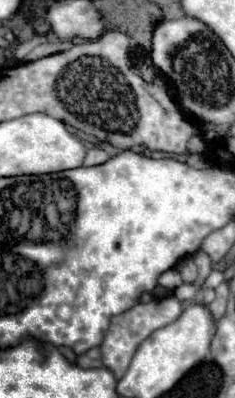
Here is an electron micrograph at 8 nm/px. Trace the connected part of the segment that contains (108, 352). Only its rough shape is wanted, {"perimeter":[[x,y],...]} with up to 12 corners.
{"perimeter":[[175,297],[139,303],[111,319],[101,355],[121,379],[153,331],[173,323]]}

